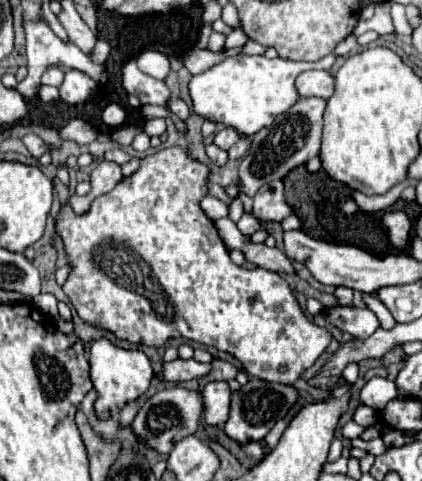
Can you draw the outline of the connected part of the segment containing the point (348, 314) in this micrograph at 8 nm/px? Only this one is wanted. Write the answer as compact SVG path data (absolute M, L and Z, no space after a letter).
M325 306L323 316L329 324L337 326L343 332L349 332L353 338L369 338L377 328L379 320L367 308L353 308L353 306Z

